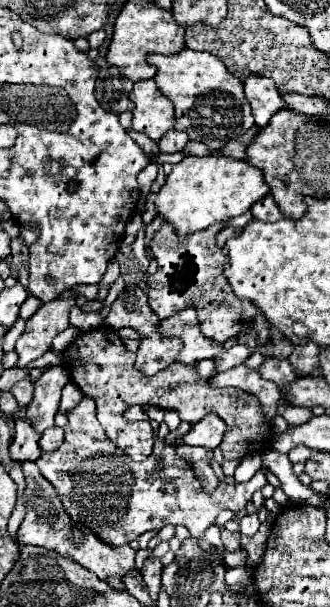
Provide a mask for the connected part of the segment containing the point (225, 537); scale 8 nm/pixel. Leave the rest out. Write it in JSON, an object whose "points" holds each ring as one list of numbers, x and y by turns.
{"points":[[222,530,222,542,224,542,224,548,234,552,234,550,242,550,242,532,228,532,228,530]]}

